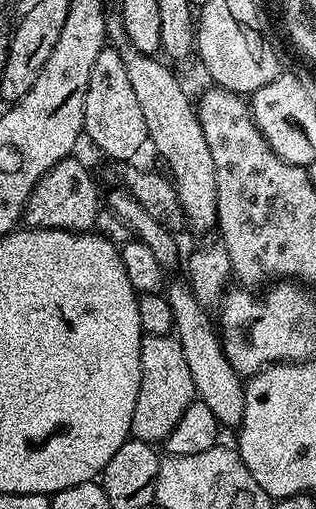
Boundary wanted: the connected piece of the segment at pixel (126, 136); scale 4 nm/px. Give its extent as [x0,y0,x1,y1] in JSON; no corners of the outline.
[83,48,149,163]

